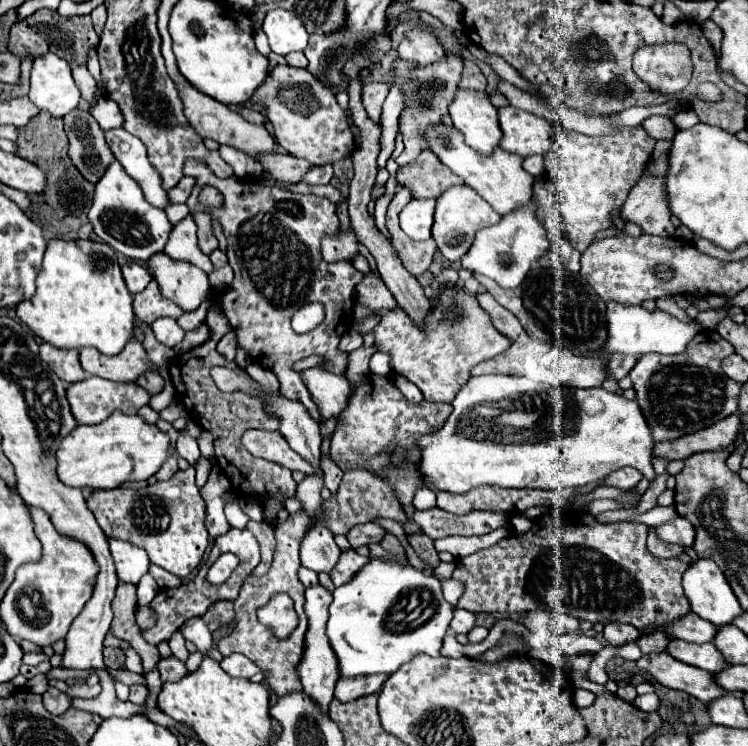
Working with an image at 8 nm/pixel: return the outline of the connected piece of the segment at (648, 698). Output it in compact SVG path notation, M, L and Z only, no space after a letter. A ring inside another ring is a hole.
M656 694L636 696L634 706L636 706L636 708L640 708L640 710L644 710L644 712L654 712L654 710L658 710L658 706L660 706L660 698L658 698Z

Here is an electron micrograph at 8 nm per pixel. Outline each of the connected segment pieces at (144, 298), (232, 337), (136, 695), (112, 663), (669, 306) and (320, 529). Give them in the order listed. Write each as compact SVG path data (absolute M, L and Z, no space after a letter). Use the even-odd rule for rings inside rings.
M152 280L146 290L142 290L140 294L134 296L134 314L140 322L146 322L146 324L152 324L156 318L162 318L162 316L168 316L168 318L174 318L178 320L182 316L182 310L168 302L160 290L158 290L158 284L156 280Z
M230 330L230 332L226 332L226 334L222 336L222 340L218 342L216 350L218 350L224 358L228 358L228 360L232 362L232 360L234 360L234 354L236 354L236 346L238 346L236 334L232 334L232 330Z
M130 686L130 698L128 700L132 704L142 706L142 704L146 704L146 698L148 698L148 690L144 686Z
M104 648L104 664L108 668L120 668L124 662L124 650L120 648Z
M662 297L656 300L656 307L662 311L665 311L679 320L691 323L692 319L690 319L684 310L679 308L673 297Z
M314 522L300 546L302 566L314 570L316 574L324 572L330 576L332 566L336 566L338 558L340 558L340 548L336 546L330 530L326 530L320 522Z

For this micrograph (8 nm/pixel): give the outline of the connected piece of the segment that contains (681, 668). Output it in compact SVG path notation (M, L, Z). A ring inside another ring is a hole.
M668 652L648 654L648 656L644 654L636 662L636 666L640 670L650 672L666 688L682 690L704 704L710 704L728 694L728 690L716 684L712 674L708 674L706 670L696 670L684 662L676 662Z

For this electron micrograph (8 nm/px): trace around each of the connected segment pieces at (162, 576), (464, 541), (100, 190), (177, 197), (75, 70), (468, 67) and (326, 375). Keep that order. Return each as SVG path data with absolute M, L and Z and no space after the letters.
M152 566L150 568L150 574L156 578L156 582L158 582L160 588L176 588L176 586L182 584L182 580L178 576L174 576L174 574L158 568L158 566Z
M502 526L486 536L448 536L448 538L440 538L434 541L434 546L438 552L450 552L455 558L463 558L468 554L478 552L480 548L488 548L496 542L500 542L504 536L510 534L510 526Z
M112 162L100 182L96 184L94 200L88 210L88 220L100 240L118 250L120 254L146 262L146 252L160 252L170 236L170 222L164 210L156 210L146 202L138 184L128 178L118 162Z
M192 176L182 178L182 182L180 182L176 188L172 188L172 190L168 192L170 200L172 200L174 204L186 204L186 200L188 200L188 196L190 196L194 184L196 184L196 178L192 178Z
M70 64L70 70L72 70L72 76L74 76L76 86L78 86L80 92L82 92L82 98L88 100L90 104L94 104L94 102L96 102L96 98L94 98L96 80L94 80L92 74L88 72L88 68L86 68L86 66L80 66L80 64Z
M464 60L464 72L462 72L460 88L462 90L474 90L474 92L486 92L486 78L472 60Z
M308 368L300 372L304 386L312 394L314 404L318 406L322 418L320 422L326 420L338 420L340 412L348 404L350 396L350 382L346 376L336 376L328 372L326 368Z

